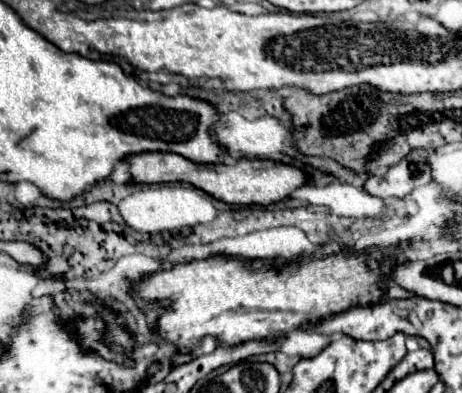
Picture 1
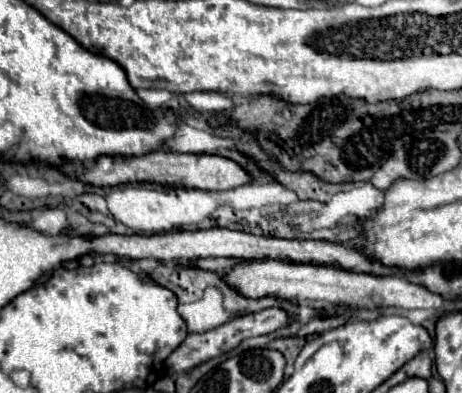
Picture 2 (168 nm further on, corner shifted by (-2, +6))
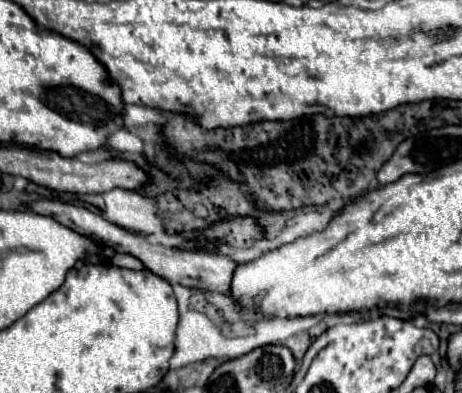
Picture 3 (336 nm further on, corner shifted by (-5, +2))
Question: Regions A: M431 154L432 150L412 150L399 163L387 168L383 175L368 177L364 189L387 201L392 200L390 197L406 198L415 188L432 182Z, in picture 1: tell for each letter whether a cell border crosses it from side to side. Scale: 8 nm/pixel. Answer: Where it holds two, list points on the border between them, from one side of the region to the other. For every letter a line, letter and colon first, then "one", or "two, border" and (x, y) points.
A: one

